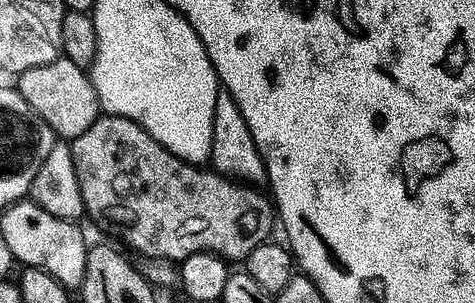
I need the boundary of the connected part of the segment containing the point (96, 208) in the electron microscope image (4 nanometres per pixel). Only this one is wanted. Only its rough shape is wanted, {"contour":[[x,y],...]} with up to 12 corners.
{"contour":[[102,116],[51,148],[31,201],[244,264],[268,193]]}

